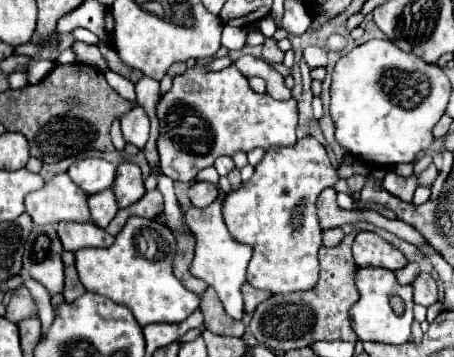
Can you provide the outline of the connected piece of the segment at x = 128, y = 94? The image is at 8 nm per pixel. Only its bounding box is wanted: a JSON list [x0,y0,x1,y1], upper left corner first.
[104,71,136,104]

